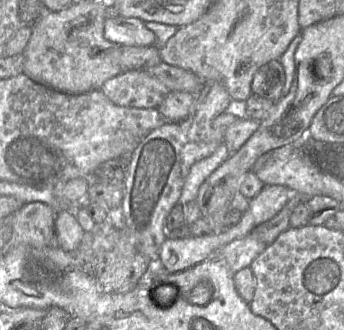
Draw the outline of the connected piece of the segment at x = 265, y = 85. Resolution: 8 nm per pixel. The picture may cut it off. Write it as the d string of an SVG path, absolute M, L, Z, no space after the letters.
M271 60L262 65L254 74L252 95L271 101L278 101L282 96L285 83L285 71L279 60Z

